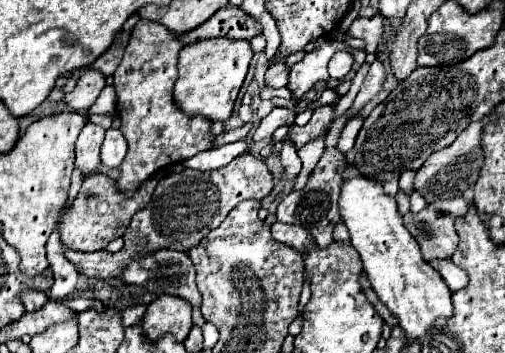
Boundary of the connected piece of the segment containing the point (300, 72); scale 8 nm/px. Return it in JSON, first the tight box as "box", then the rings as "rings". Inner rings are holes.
{"box":[288,40,366,102],"rings":[[[326,40],[324,44],[316,46],[314,52],[306,54],[300,62],[296,62],[290,68],[290,78],[288,78],[288,90],[292,92],[292,100],[300,102],[304,98],[304,94],[308,90],[314,88],[316,82],[326,82],[328,90],[336,90],[342,82],[348,82],[354,78],[354,74],[358,72],[358,68],[364,64],[366,52],[356,50],[344,42],[336,42],[336,40]],[[338,50],[348,50],[354,54],[354,68],[352,72],[344,78],[344,80],[332,80],[328,74],[328,60],[332,58],[334,52]]]}

